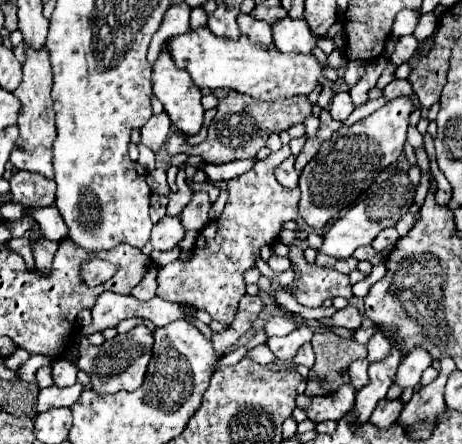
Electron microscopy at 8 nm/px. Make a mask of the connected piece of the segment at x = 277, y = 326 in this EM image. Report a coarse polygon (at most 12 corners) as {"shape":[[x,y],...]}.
{"shape":[[275,316],[265,324],[267,338],[285,336],[297,328],[293,320]]}

